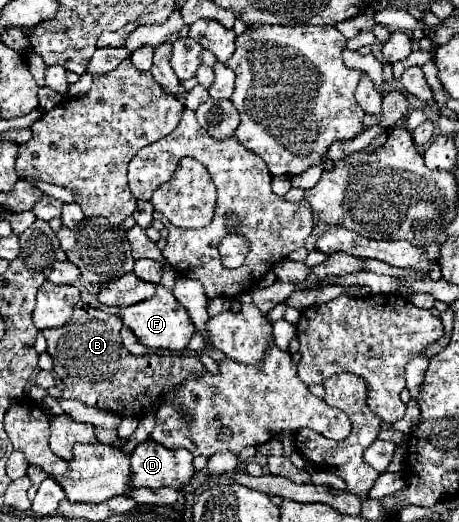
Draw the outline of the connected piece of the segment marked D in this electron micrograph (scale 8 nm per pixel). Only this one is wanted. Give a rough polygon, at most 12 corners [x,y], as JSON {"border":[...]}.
{"border":[[148,439],[130,459],[130,489],[180,489],[192,455]]}

